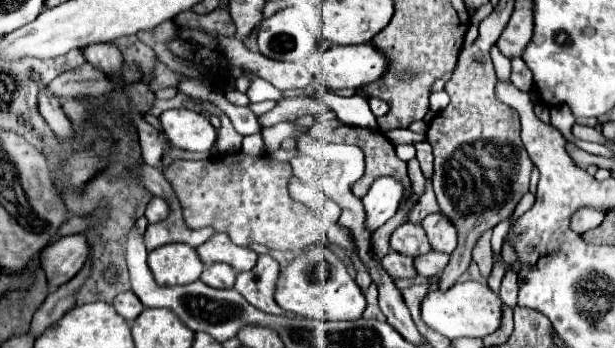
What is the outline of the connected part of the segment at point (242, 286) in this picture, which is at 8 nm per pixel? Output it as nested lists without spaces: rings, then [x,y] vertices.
[[[259,255],[255,269],[237,275],[235,289],[251,305],[263,309],[265,313],[289,315],[283,309],[279,309],[279,305],[275,303],[275,297],[273,297],[277,281],[279,281],[279,271],[281,271],[281,267],[271,255]]]

